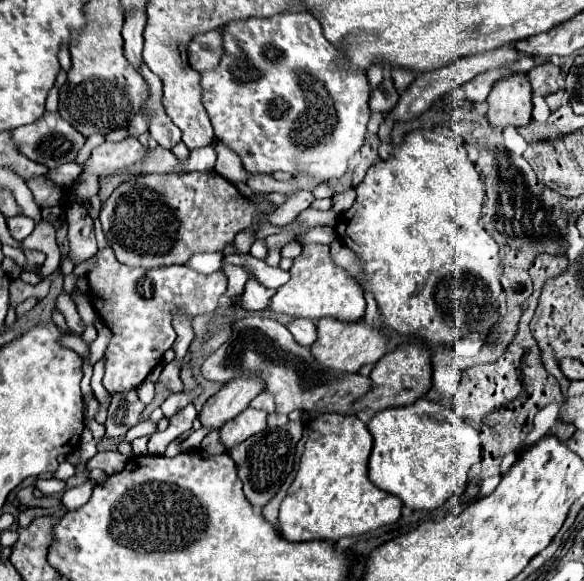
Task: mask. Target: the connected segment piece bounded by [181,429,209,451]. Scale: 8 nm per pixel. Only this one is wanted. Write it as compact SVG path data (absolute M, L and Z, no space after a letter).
M199 429L199 431L193 431L185 441L183 441L183 445L181 445L181 449L183 451L195 451L197 447L199 447L199 443L201 443L201 439L207 435L209 431L207 429Z

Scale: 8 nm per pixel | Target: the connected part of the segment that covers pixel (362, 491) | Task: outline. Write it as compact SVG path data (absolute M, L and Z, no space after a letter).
M323 413L307 423L309 439L301 455L299 471L279 511L281 537L299 541L339 541L341 537L363 535L401 517L401 499L381 491L367 479L367 459L373 437L359 417Z

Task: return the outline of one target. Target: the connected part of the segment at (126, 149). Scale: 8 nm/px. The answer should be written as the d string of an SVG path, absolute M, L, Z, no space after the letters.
M125 137L119 143L101 143L99 147L93 149L91 157L81 165L83 173L89 175L97 175L97 177L105 177L105 175L113 175L121 169L127 169L139 161L143 161L147 157L147 147L143 147L135 137Z

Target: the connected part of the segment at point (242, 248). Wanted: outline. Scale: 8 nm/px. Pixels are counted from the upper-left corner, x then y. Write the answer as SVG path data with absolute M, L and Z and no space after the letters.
M249 229L249 231L243 231L243 233L239 233L237 237L235 237L235 241L233 241L233 245L235 245L235 249L239 251L239 253L249 253L249 247L251 247L251 243L253 243L253 235L251 235L253 231Z

